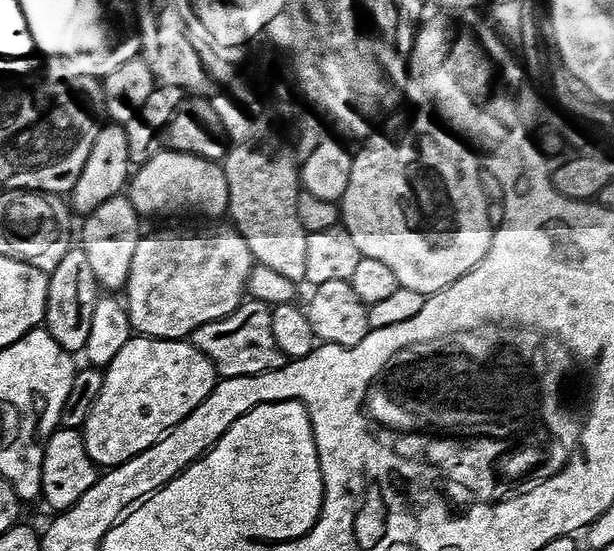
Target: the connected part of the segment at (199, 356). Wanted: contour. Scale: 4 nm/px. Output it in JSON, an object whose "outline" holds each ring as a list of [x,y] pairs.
{"outline":[[[133,336],[122,344],[118,356],[114,356],[114,360],[103,367],[103,372],[102,392],[98,392],[98,400],[94,400],[94,408],[90,408],[90,416],[86,416],[82,427],[86,452],[100,468],[121,466],[126,460],[146,452],[150,444],[190,416],[190,412],[194,412],[194,408],[198,408],[198,404],[210,396],[218,381],[212,361],[191,341],[179,338]]]}

